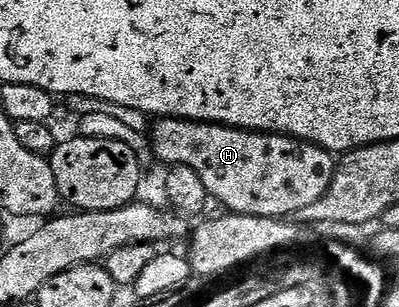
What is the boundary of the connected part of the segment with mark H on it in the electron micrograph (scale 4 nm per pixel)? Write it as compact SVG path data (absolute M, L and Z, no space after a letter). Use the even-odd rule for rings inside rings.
M158 119L151 128L151 152L165 166L191 166L191 170L195 170L203 181L210 201L218 200L226 213L235 216L296 217L327 194L335 171L334 153L305 140L278 136L276 132L249 132L245 128L232 128L226 124L204 124L198 120Z

